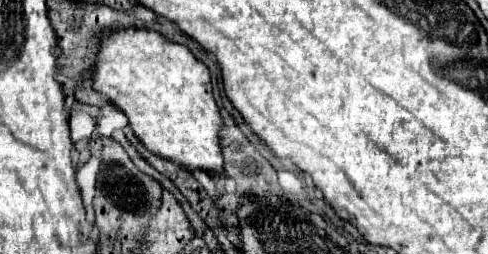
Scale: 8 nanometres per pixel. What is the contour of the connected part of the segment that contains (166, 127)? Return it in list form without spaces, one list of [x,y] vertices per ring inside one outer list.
[[[108,28],[106,36],[102,36],[98,44],[98,54],[92,70],[92,88],[104,94],[128,116],[134,134],[142,144],[146,144],[150,152],[180,166],[192,166],[206,172],[222,170],[222,150],[218,138],[218,132],[222,130],[222,118],[212,96],[210,72],[200,60],[194,58],[186,46],[174,44],[162,34],[146,28]]]

